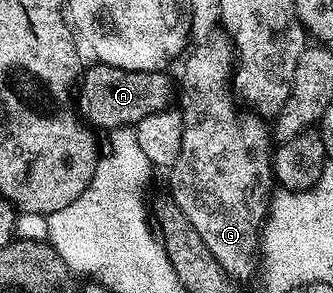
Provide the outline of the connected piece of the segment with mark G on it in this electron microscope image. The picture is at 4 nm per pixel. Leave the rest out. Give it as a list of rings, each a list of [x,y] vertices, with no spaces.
[[[214,38],[206,41],[205,44],[198,44],[184,57],[185,73],[181,76],[181,84],[179,80],[179,100],[181,96],[182,104],[179,105],[181,113],[182,138],[181,149],[179,150],[179,158],[173,163],[171,171],[168,173],[171,195],[174,202],[179,206],[179,210],[183,210],[183,214],[191,222],[191,226],[195,226],[195,230],[199,230],[199,238],[203,238],[203,242],[207,242],[207,250],[211,250],[211,254],[215,256],[218,263],[225,268],[230,277],[245,276],[253,268],[253,255],[258,255],[259,241],[263,236],[263,229],[269,215],[269,207],[275,195],[275,177],[273,174],[273,158],[271,155],[271,144],[269,148],[269,132],[261,124],[240,124],[237,121],[237,112],[233,109],[235,105],[234,97],[231,95],[231,48],[224,39]]]

